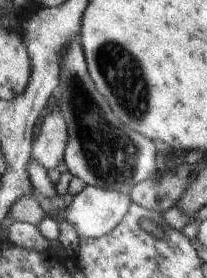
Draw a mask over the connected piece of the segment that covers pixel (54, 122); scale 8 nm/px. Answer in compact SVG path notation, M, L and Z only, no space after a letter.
M58 103L39 127L33 146L33 160L37 160L47 170L54 170L65 158L69 142L70 126Z

